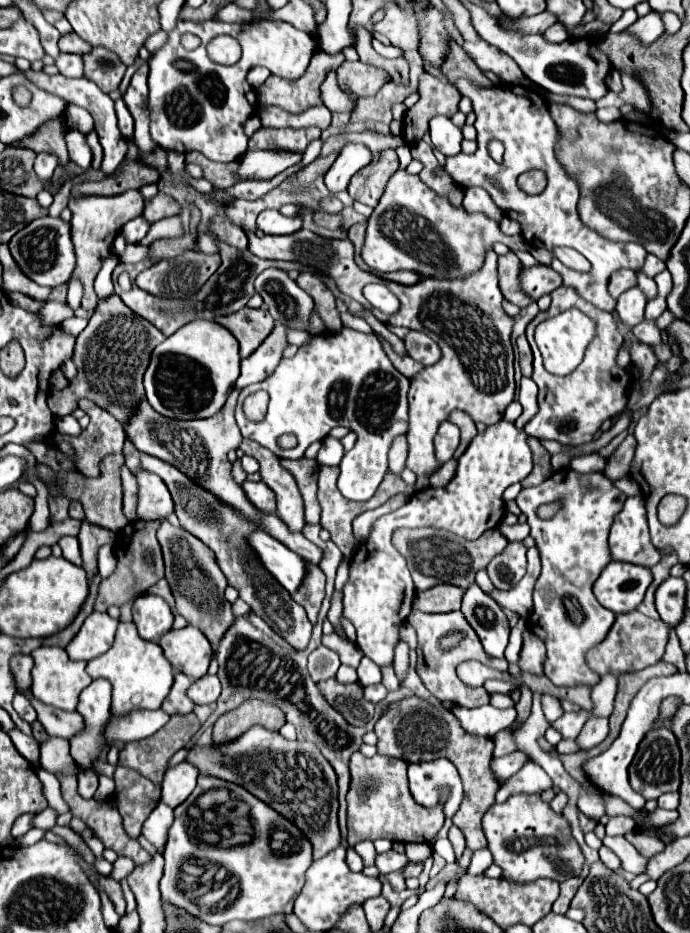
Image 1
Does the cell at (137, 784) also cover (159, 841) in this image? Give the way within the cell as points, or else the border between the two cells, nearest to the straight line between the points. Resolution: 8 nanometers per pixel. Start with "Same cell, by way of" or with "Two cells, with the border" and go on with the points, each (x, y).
Two cells, with the border (141, 834), (144, 822), (152, 813), (152, 810), (154, 810), (154, 808), (156, 808), (156, 806), (161, 801)

